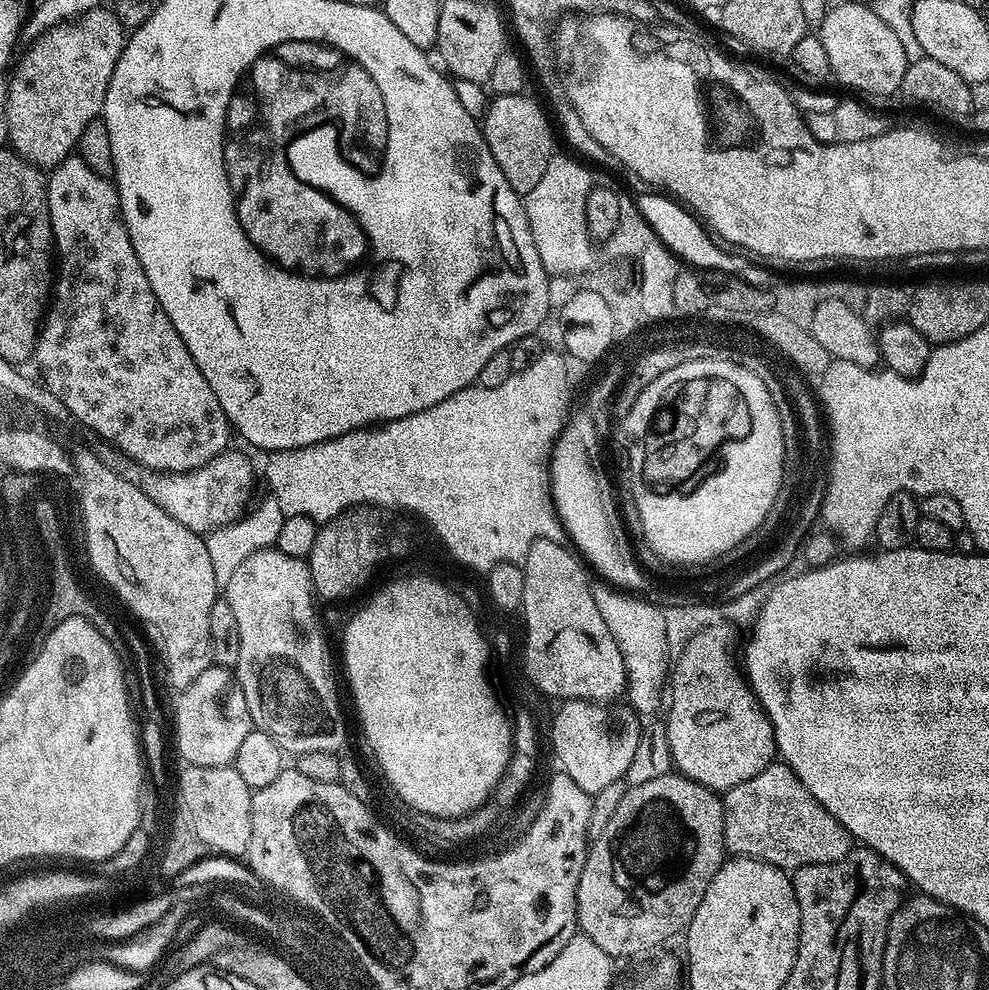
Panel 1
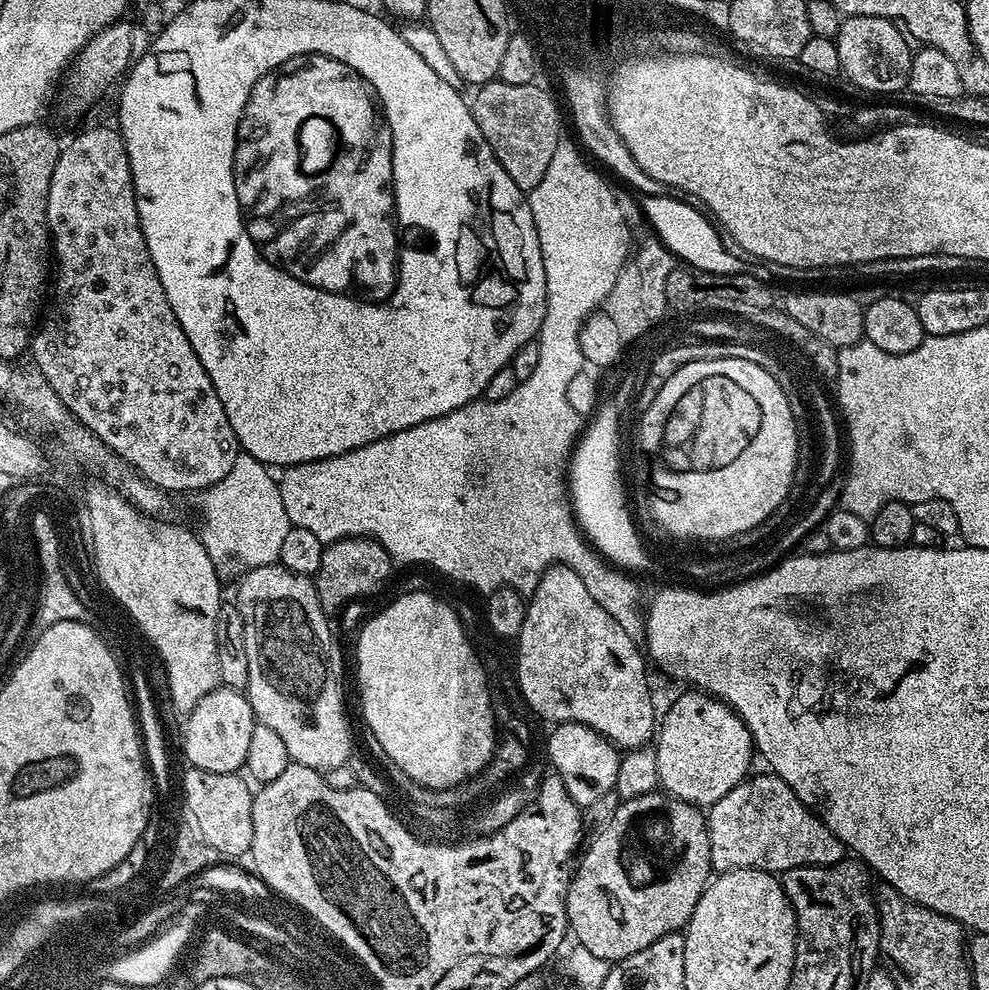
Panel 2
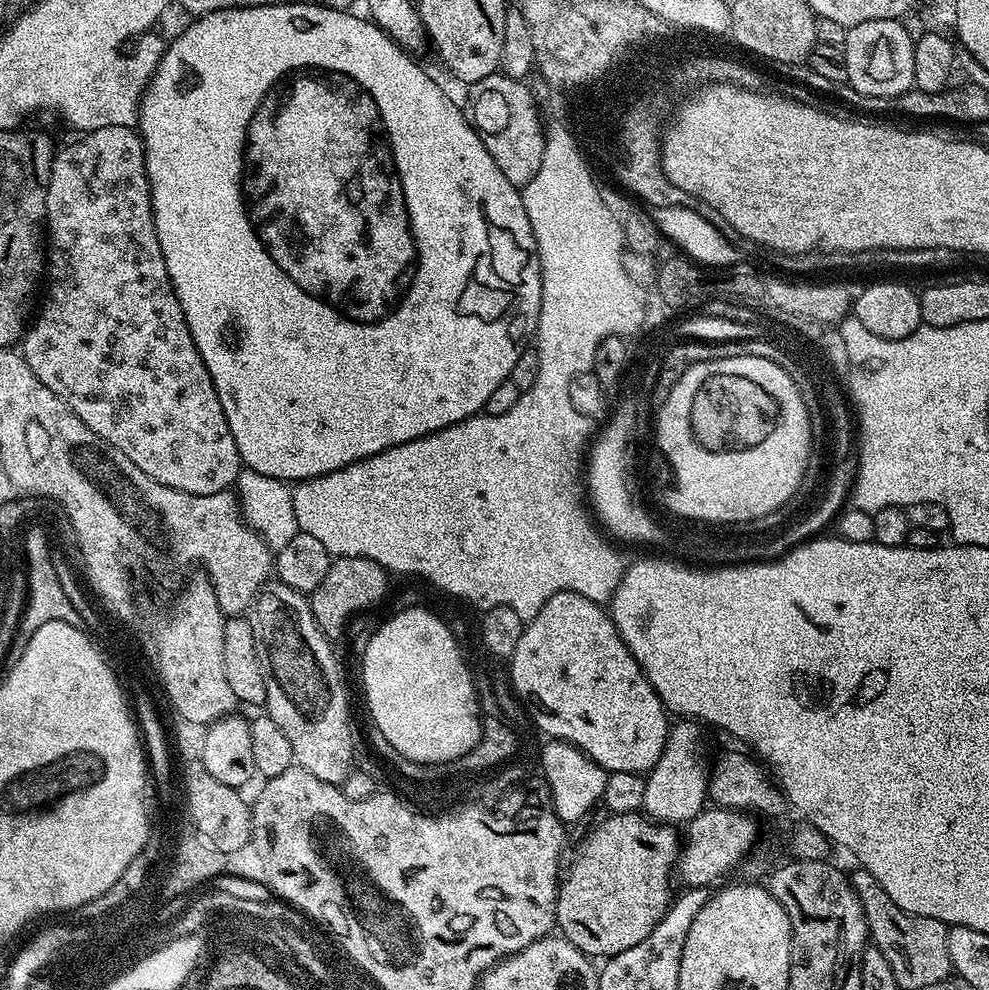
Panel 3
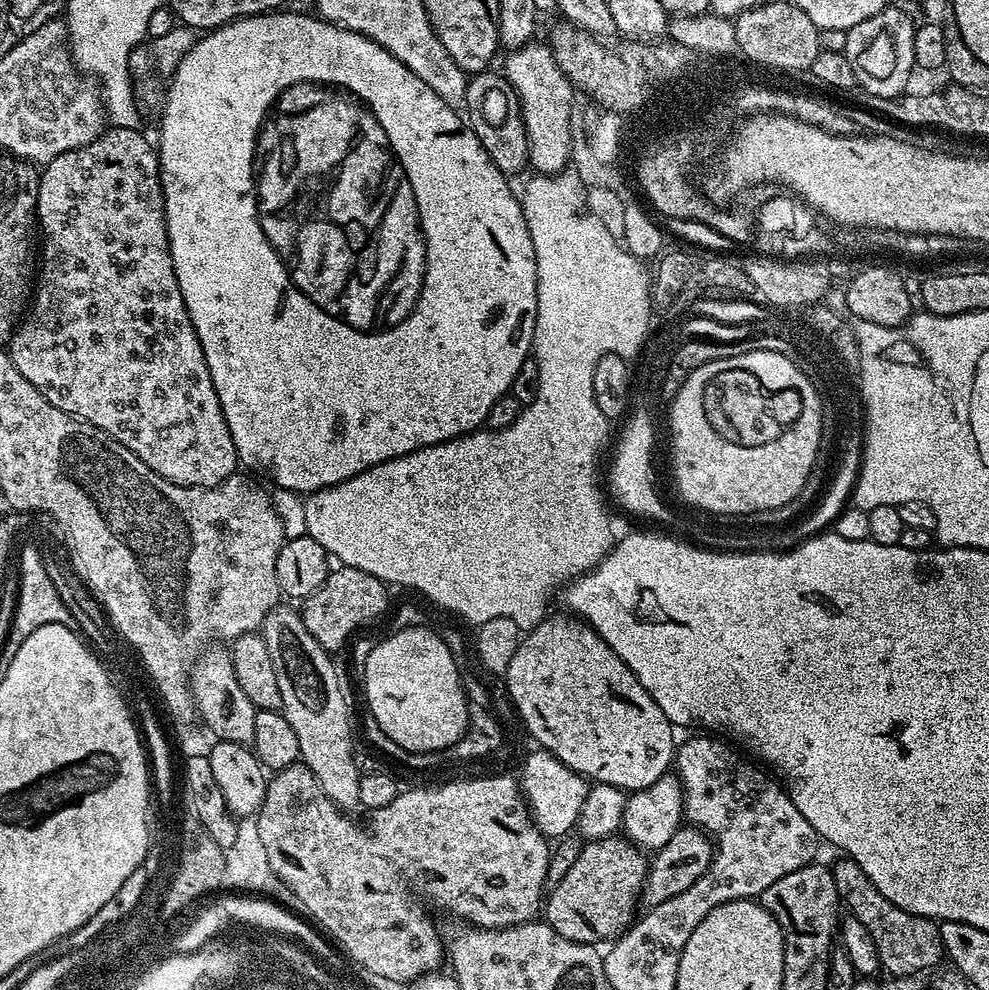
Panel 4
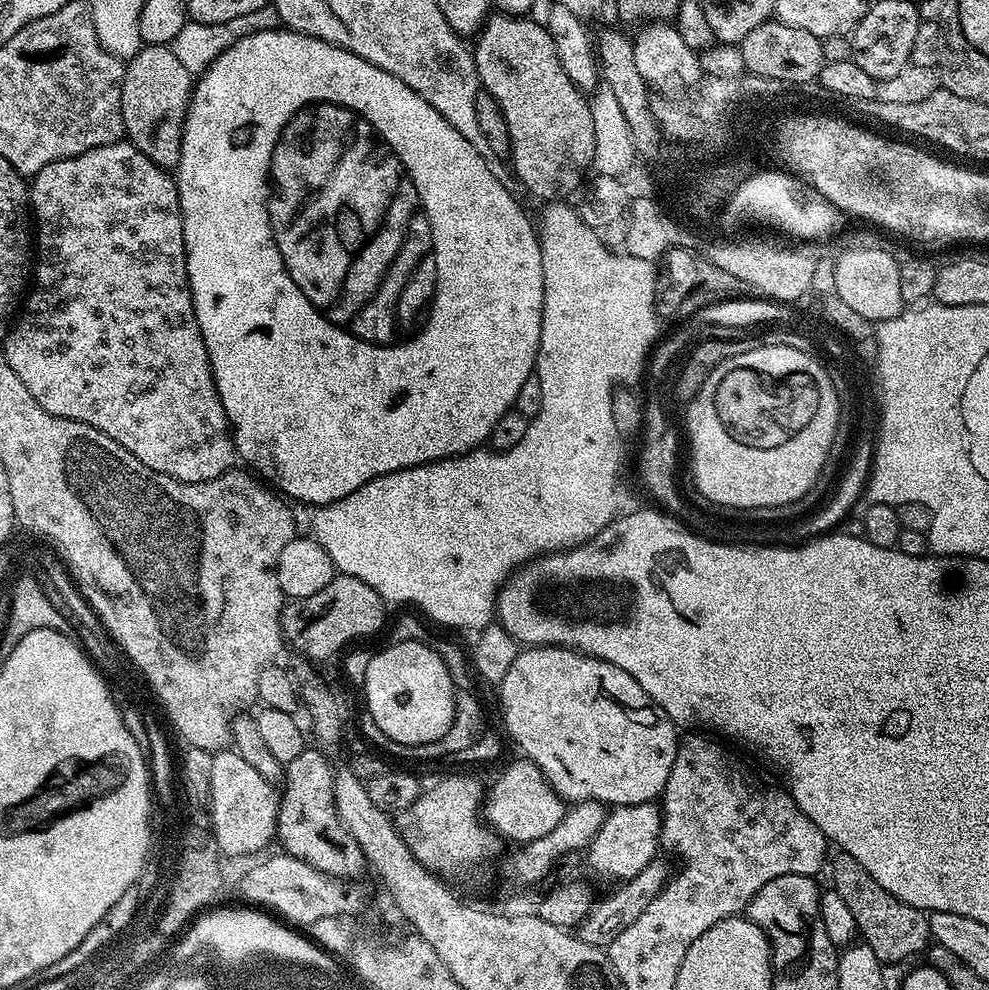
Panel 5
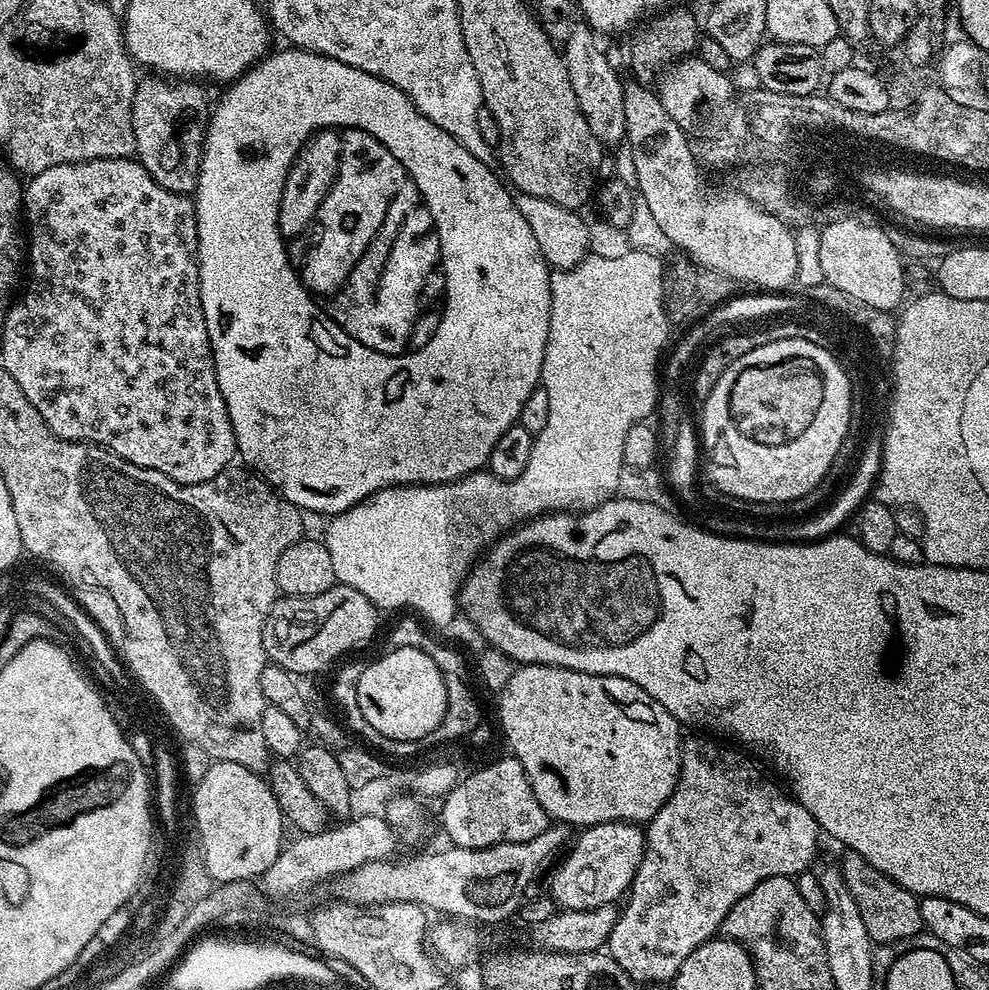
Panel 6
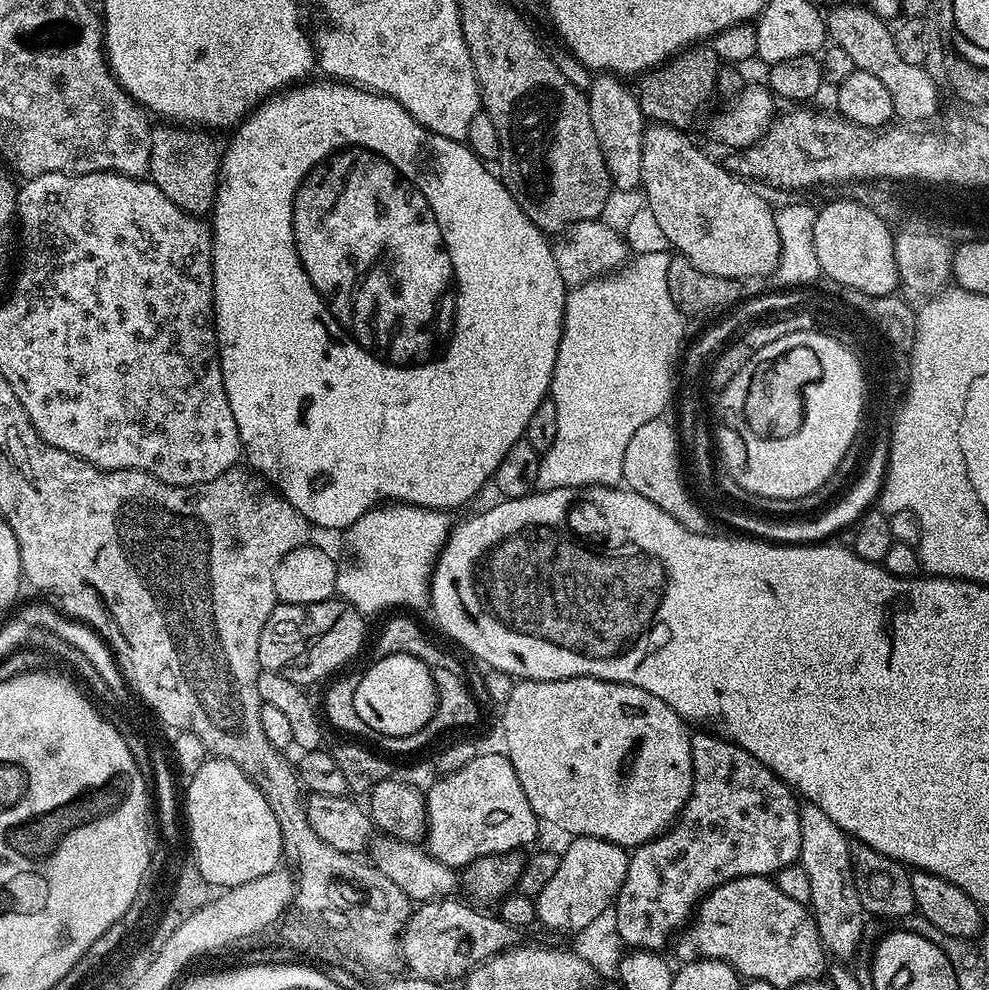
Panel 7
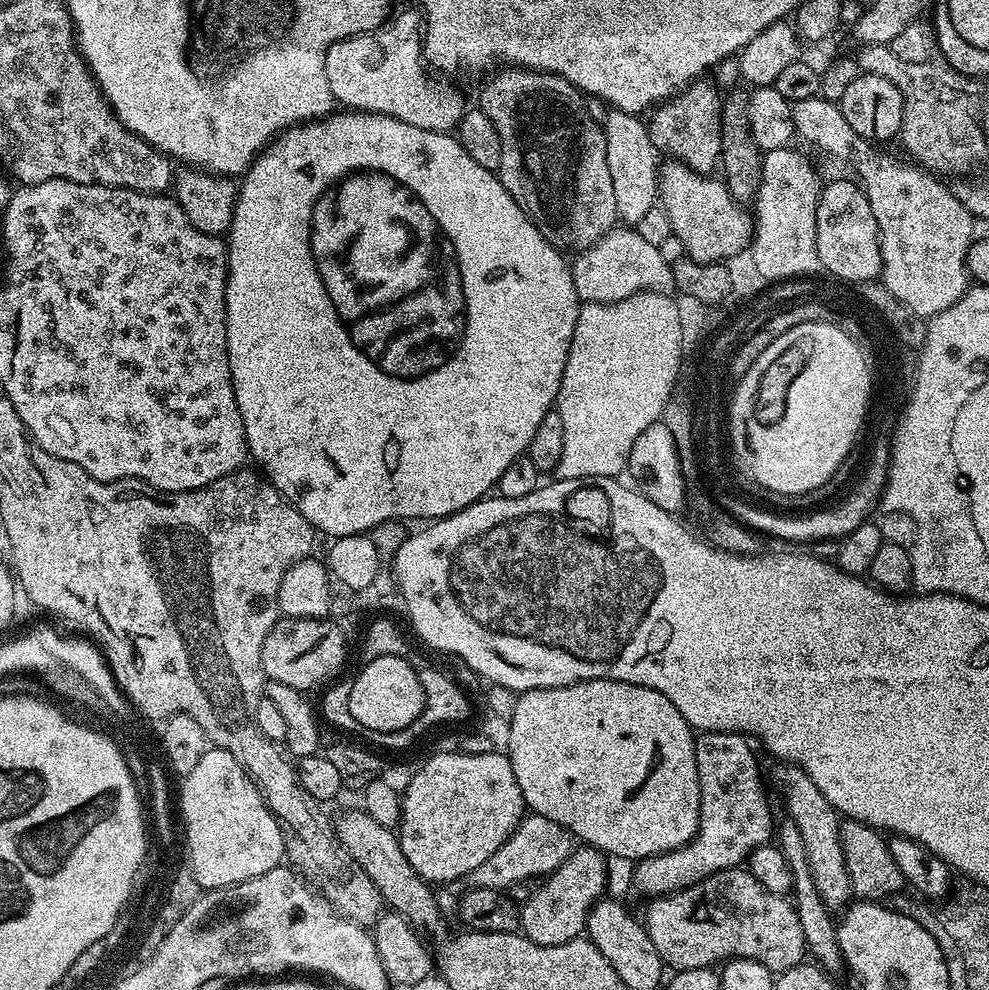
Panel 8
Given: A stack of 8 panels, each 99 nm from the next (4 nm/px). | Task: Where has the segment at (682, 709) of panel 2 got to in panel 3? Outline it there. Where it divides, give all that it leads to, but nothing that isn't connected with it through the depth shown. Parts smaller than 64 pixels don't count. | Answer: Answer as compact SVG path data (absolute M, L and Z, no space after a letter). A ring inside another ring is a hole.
M680 718L669 727L666 746L646 776L646 798L642 809L643 815L653 819L657 824L684 826L699 812L704 811L709 803L708 778L709 765L700 764L704 752L700 749L701 725L695 720Z

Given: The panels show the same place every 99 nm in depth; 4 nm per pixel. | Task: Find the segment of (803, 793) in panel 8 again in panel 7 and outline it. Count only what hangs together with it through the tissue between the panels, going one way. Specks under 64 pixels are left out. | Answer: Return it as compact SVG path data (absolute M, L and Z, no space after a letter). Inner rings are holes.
M804 802L799 807L802 846L800 847L798 862L806 870L806 874L810 878L810 911L816 920L818 934L820 940L824 943L825 953L837 961L848 962L851 961L851 956L860 948L860 939L864 936L864 920L866 921L862 898L858 898L858 886L852 873L852 855L848 849L850 840L824 811L818 810L818 806Z

